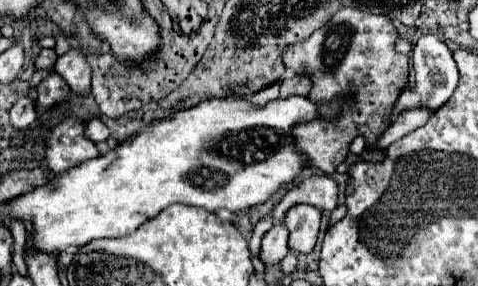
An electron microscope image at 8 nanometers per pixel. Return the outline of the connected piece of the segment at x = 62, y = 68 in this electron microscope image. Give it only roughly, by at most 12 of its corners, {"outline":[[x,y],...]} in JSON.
{"outline":[[77,48],[59,56],[55,72],[73,92],[85,94],[91,66]]}

